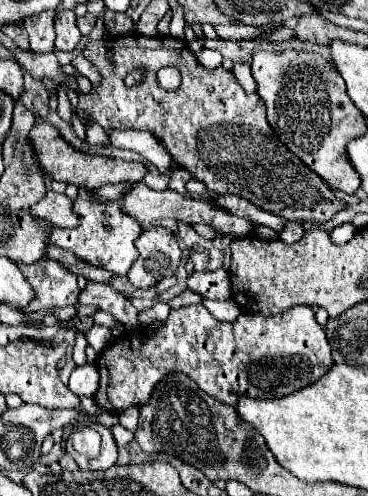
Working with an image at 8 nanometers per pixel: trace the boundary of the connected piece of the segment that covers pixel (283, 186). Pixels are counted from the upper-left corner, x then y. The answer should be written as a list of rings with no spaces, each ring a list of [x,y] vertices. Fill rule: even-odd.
[[[126,33],[116,35],[110,41],[114,65],[108,63],[106,57],[106,41],[94,41],[86,47],[84,57],[92,61],[98,71],[102,73],[100,87],[94,87],[94,93],[80,95],[78,99],[78,115],[84,121],[86,115],[92,115],[96,123],[100,123],[106,131],[108,129],[148,129],[152,135],[156,135],[162,145],[168,149],[172,159],[180,163],[186,171],[190,171],[198,181],[202,181],[208,191],[214,195],[238,195],[254,203],[256,207],[270,211],[274,215],[280,215],[288,221],[328,221],[338,211],[346,209],[346,203],[334,195],[334,189],[328,189],[324,181],[320,181],[320,175],[312,173],[308,165],[304,165],[294,153],[290,153],[284,143],[276,137],[272,127],[268,125],[266,113],[264,113],[264,101],[260,101],[258,93],[246,93],[242,85],[236,81],[232,71],[224,67],[206,69],[198,63],[196,55],[188,45],[184,45],[184,39],[176,39],[170,35],[156,35],[156,37],[144,37],[138,33]],[[144,67],[144,79],[132,87],[124,85],[126,73],[132,69]],[[162,67],[178,67],[182,73],[182,85],[176,91],[164,91],[156,81],[156,71]]]

